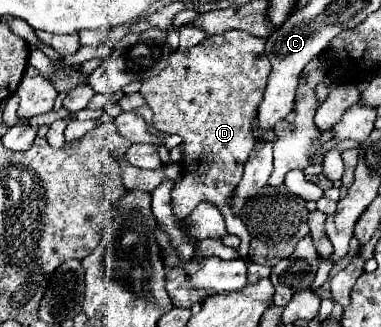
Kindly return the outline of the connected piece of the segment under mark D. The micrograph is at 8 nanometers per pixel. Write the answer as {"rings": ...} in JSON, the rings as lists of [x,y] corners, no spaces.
{"rings":[[[228,31],[220,35],[210,35],[206,37],[200,45],[186,49],[184,53],[176,51],[168,59],[168,67],[162,69],[156,77],[148,77],[148,81],[142,81],[140,95],[146,99],[148,107],[154,111],[154,125],[160,131],[166,131],[170,135],[180,135],[184,139],[184,173],[182,179],[176,181],[172,189],[172,209],[178,219],[186,219],[198,203],[210,201],[214,203],[224,219],[226,219],[226,229],[230,235],[240,237],[240,247],[238,253],[242,259],[248,261],[248,245],[250,245],[250,235],[236,215],[232,215],[232,207],[228,205],[230,193],[236,189],[242,177],[244,163],[248,161],[250,151],[256,145],[256,139],[252,135],[252,119],[258,113],[258,105],[262,101],[266,81],[270,75],[270,61],[264,53],[264,43],[266,39],[254,37],[244,31]]]}

